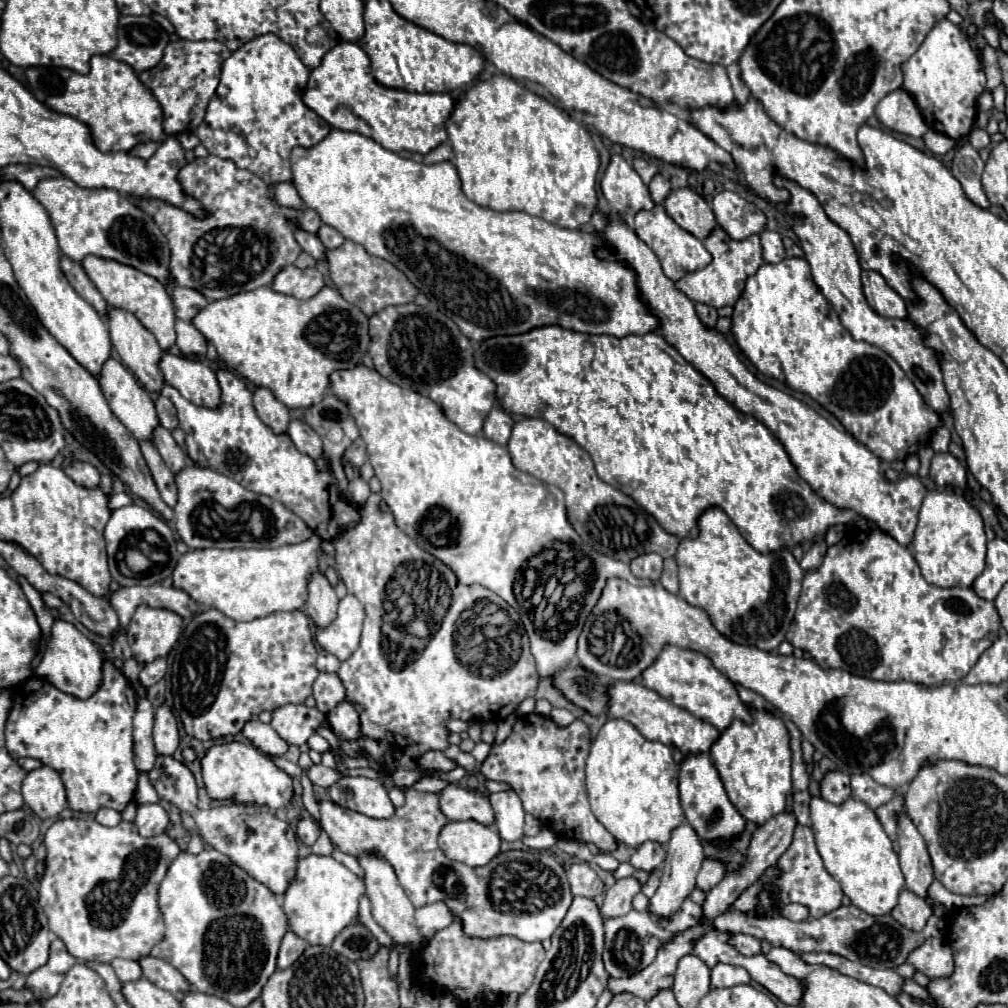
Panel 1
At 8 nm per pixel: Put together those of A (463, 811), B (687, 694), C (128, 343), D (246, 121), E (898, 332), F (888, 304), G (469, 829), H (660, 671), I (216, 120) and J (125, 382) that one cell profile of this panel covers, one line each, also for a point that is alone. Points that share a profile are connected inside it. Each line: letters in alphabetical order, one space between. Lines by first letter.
A
B H
C
D I
E
F
G
J

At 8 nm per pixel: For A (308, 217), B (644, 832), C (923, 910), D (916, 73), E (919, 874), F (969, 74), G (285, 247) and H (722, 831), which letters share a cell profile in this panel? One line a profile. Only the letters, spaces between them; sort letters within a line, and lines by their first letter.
A G
B
C
D F
E
H

